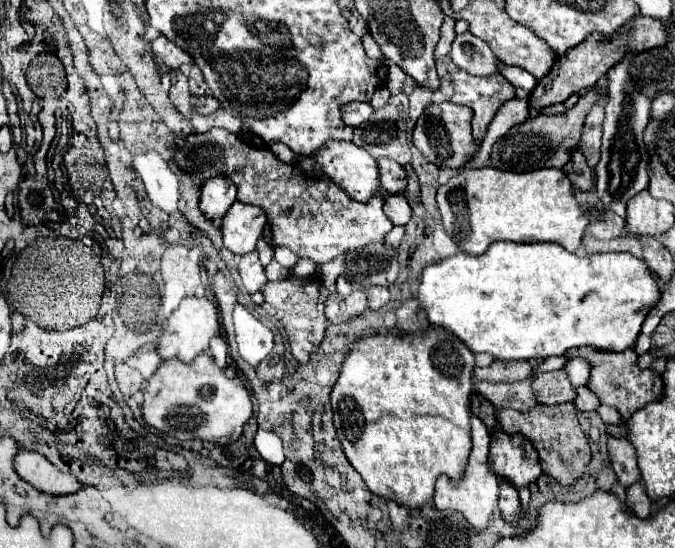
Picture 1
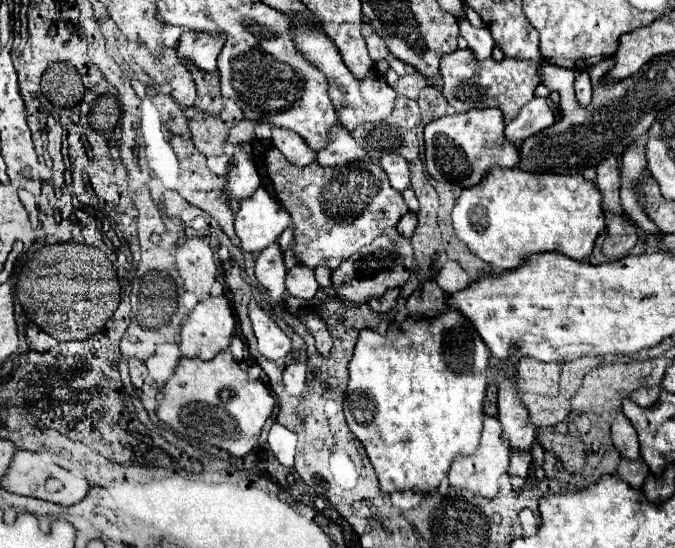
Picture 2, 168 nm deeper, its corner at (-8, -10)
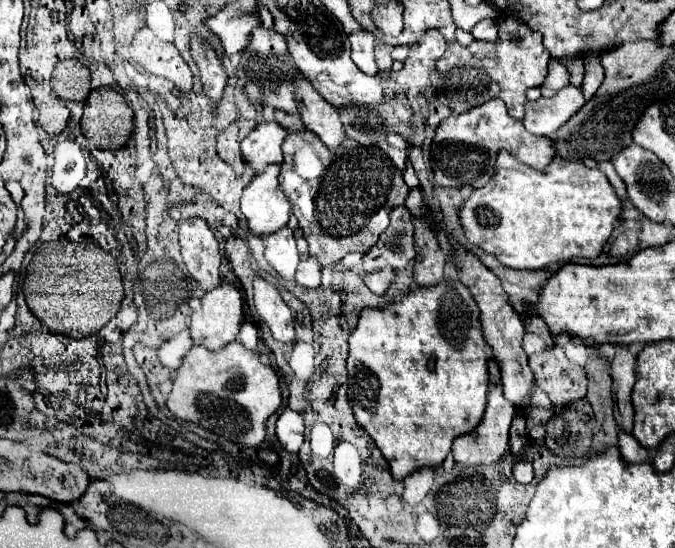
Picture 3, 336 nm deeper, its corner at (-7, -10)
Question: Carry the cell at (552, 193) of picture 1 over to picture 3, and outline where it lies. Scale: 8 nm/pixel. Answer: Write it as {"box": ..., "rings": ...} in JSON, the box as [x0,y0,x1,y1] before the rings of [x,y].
{"box":[459,150,623,270],"rings":[[[503,150],[495,172],[489,184],[477,188],[459,210],[471,244],[517,270],[541,270],[551,264],[571,262],[571,258],[597,258],[601,254],[623,208],[599,168],[567,162],[565,166],[535,170]]]}

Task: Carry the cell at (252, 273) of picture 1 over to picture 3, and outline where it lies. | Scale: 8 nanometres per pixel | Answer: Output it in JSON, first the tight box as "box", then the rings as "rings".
{"box":[265,226,301,280],"rings":[[[285,226],[281,228],[281,232],[273,232],[265,238],[265,258],[283,280],[295,278],[295,270],[301,258],[299,258],[291,228]]]}

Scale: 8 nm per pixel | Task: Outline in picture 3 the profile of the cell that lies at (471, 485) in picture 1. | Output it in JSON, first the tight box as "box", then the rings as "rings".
{"box":[453,382,515,466],"rings":[[[499,382],[493,384],[489,390],[487,410],[485,410],[481,422],[477,424],[477,428],[473,432],[453,440],[455,462],[461,466],[487,466],[487,464],[499,462],[509,452],[509,426],[511,426],[513,418],[515,418],[513,404],[509,404],[509,400],[505,400],[505,396],[501,392],[501,384]]]}

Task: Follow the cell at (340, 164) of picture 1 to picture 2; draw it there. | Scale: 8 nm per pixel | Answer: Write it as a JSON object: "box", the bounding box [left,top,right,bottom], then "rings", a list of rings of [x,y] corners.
{"box":[316,126,368,168],"rings":[[[340,126],[330,130],[328,148],[324,148],[316,154],[316,162],[322,168],[338,168],[338,166],[344,166],[344,164],[362,162],[366,158],[368,158],[368,154],[354,142],[352,134],[346,128],[340,128]]]}

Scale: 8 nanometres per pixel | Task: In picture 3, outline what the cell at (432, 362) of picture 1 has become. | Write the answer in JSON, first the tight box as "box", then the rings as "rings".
{"box":[347,278,489,480],"rings":[[[441,278],[441,284],[435,284],[431,288],[417,288],[415,292],[409,292],[401,298],[401,302],[393,302],[389,308],[363,308],[359,316],[357,328],[349,336],[349,358],[347,358],[347,370],[349,370],[349,402],[353,406],[357,422],[373,436],[375,444],[387,458],[391,466],[391,474],[397,480],[407,478],[411,472],[419,468],[435,468],[439,466],[447,452],[451,450],[453,438],[457,434],[473,432],[477,428],[477,422],[481,420],[487,404],[487,390],[489,390],[489,374],[487,374],[487,344],[481,332],[479,324],[479,308],[465,284],[451,278]]]}

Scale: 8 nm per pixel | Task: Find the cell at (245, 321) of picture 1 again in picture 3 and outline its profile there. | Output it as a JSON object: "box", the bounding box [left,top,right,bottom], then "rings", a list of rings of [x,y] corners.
{"box":[255,276,295,344],"rings":[[[255,276],[255,308],[271,328],[275,340],[285,344],[295,340],[295,316],[291,308],[285,304],[279,290],[261,276]]]}

